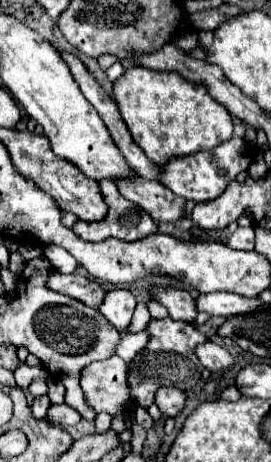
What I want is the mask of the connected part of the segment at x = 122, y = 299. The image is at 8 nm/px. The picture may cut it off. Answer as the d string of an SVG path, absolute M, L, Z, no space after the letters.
M126 288L110 290L100 306L100 312L124 334L128 334L128 326L132 322L132 314L136 308L136 300L132 300L132 292Z

